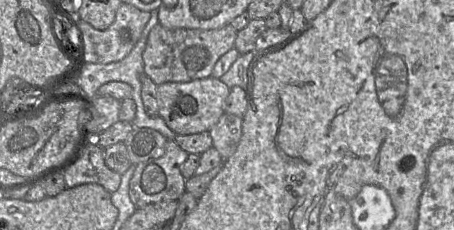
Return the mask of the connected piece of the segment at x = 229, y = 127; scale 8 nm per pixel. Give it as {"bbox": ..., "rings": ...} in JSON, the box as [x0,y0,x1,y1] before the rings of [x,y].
{"bbox":[209,112,243,162],"rings":[[[224,112],[209,130],[213,146],[223,158],[223,162],[237,150],[242,137],[242,122],[243,118]]]}

